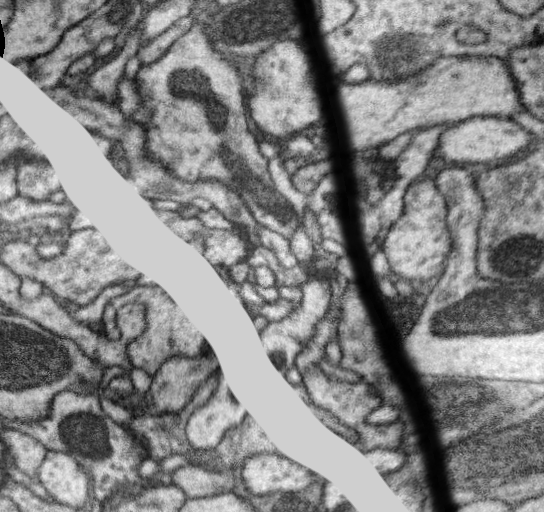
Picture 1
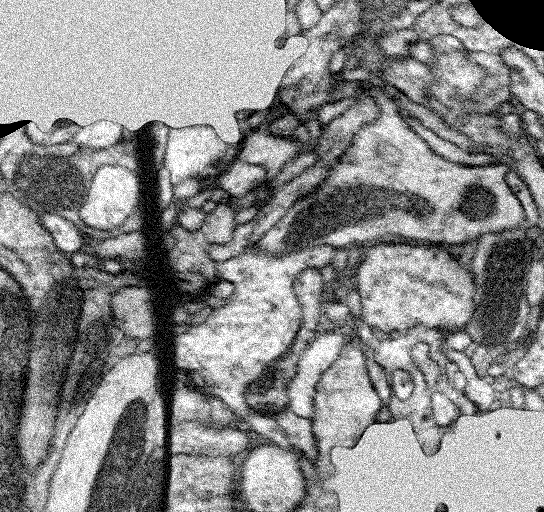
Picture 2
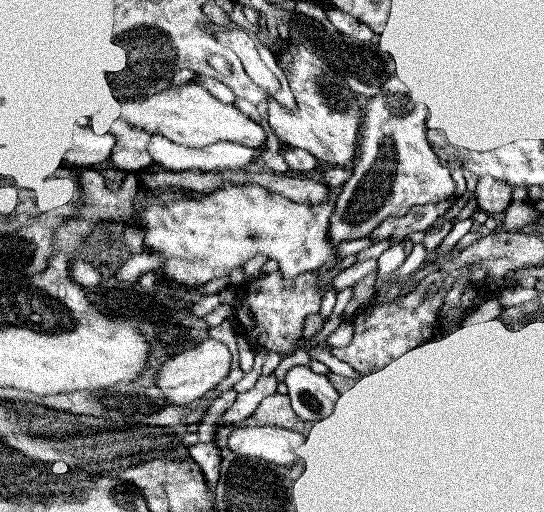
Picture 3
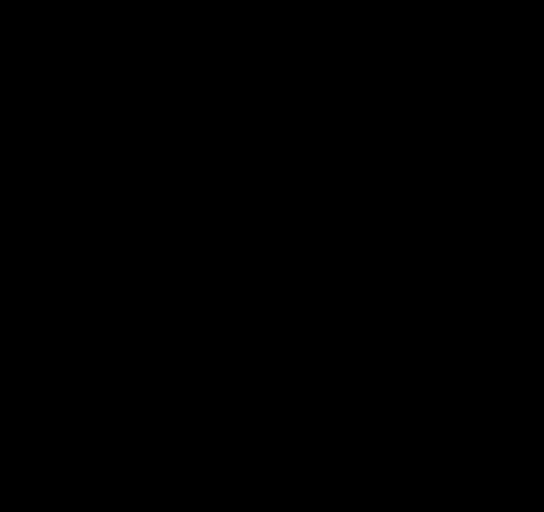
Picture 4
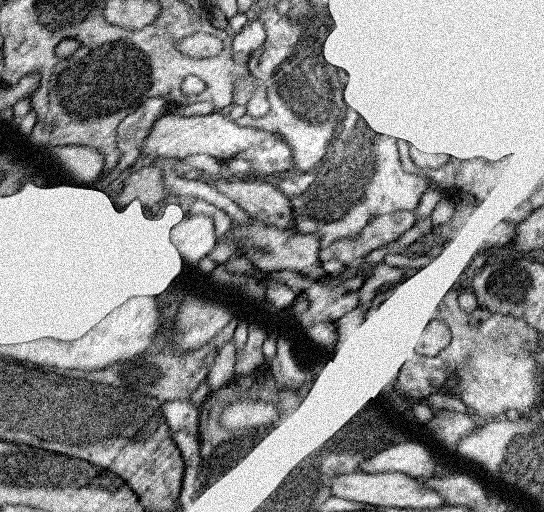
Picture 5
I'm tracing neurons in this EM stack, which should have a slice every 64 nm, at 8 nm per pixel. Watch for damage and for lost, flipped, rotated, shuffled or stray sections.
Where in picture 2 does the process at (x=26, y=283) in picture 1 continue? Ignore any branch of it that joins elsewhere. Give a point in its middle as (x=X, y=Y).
(x=309, y=16)

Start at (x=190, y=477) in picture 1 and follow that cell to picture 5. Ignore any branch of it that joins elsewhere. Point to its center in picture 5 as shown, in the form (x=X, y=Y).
(x=414, y=456)

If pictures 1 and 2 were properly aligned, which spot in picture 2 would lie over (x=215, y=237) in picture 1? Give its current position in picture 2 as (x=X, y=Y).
(x=263, y=172)

